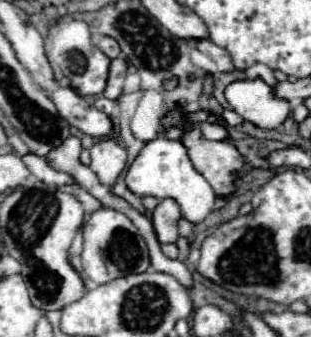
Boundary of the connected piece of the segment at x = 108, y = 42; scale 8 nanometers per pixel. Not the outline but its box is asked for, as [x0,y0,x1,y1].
[98,37,120,59]

